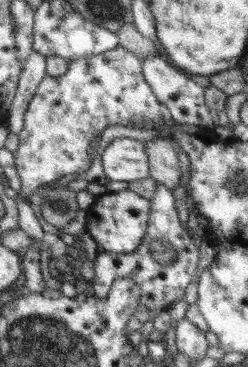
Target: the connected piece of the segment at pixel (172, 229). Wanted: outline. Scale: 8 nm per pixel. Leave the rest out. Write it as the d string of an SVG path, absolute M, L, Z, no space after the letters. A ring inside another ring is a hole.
M157 183L154 197L150 201L149 219L141 244L132 253L97 252L94 261L94 278L89 283L90 292L99 298L109 294L111 285L117 277L128 278L141 289L139 307L127 323L126 333L134 333L166 310L171 303L185 299L184 291L192 283L198 267L198 238L192 237L182 226L176 212L173 193Z

